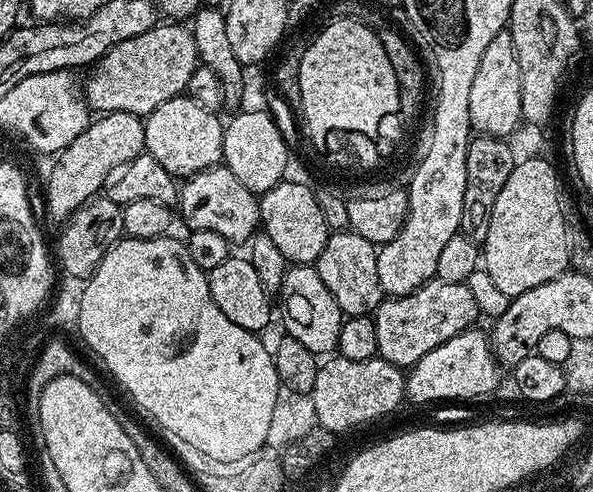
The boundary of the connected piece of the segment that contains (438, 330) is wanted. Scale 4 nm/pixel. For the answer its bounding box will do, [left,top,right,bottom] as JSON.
[374,278,480,368]

